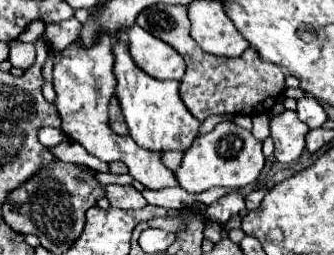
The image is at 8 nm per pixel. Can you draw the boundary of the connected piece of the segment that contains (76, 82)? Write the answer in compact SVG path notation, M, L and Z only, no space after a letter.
M100 33L92 47L84 47L80 41L74 41L54 57L54 91L56 91L56 109L62 117L62 131L68 139L80 143L90 155L100 161L124 161L130 169L130 175L146 185L148 189L166 189L176 187L176 177L162 165L160 153L140 149L130 135L118 135L108 123L108 103L114 97L116 75L112 73L112 37Z

